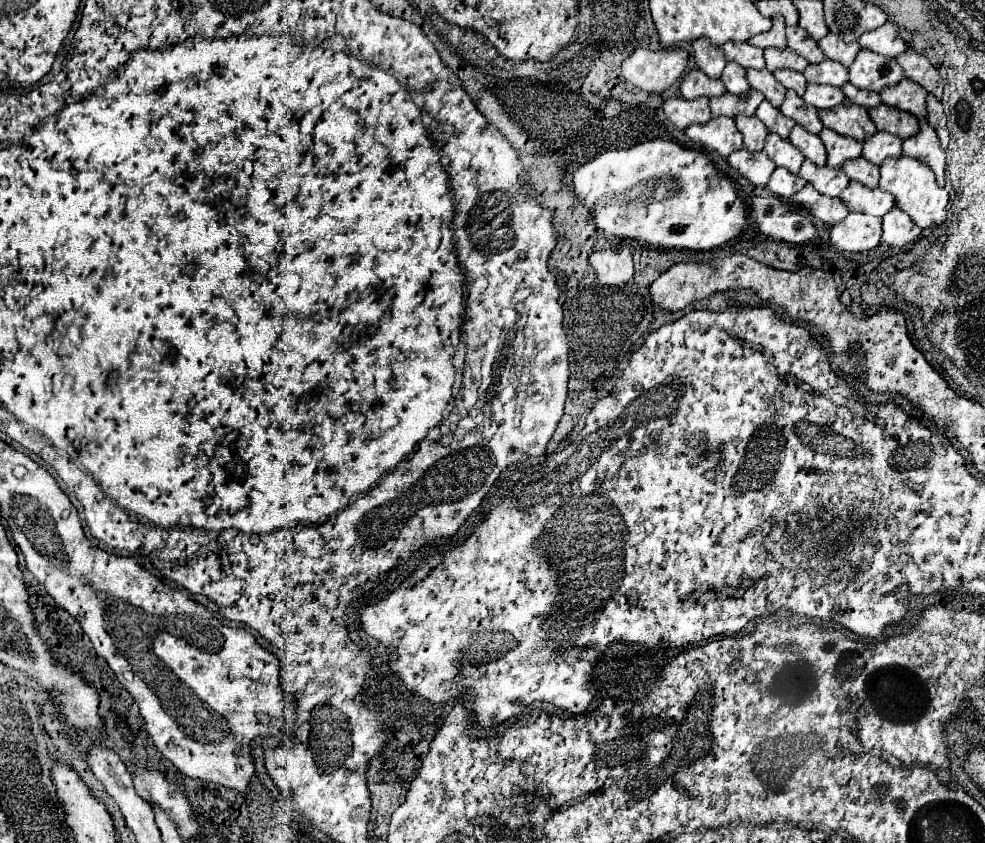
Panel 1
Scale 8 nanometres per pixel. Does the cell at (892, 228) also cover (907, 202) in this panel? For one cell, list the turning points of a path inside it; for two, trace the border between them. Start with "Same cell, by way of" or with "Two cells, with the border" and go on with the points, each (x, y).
Two cells, with the border (894, 206), (897, 206), (903, 213), (906, 213), (913, 220), (913, 223), (917, 225), (919, 229), (922, 230)

